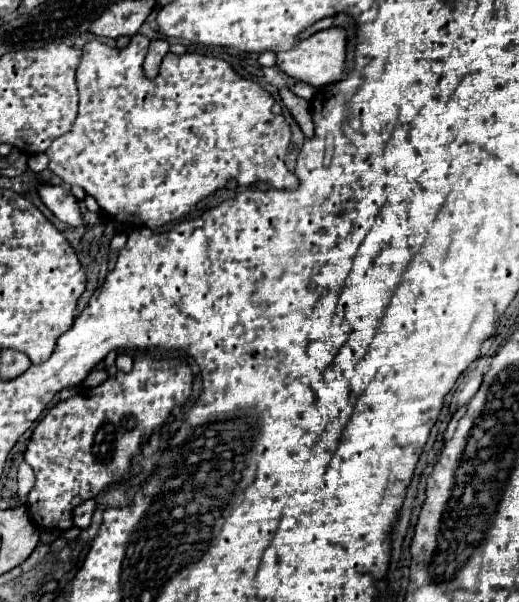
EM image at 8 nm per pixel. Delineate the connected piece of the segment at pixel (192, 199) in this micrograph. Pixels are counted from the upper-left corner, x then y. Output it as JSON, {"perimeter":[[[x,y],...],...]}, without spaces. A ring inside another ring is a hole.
{"perimeter":[[[135,34],[131,38],[131,42],[121,50],[111,48],[107,44],[101,44],[99,40],[91,40],[83,46],[83,58],[81,58],[81,64],[77,68],[79,116],[77,116],[73,128],[67,134],[59,136],[46,151],[50,170],[59,174],[59,178],[65,183],[71,184],[71,186],[81,186],[87,195],[96,199],[100,209],[114,220],[120,223],[133,224],[137,227],[147,226],[151,230],[183,218],[199,200],[203,200],[205,196],[223,188],[227,184],[227,180],[231,180],[231,178],[237,180],[239,186],[253,186],[257,182],[269,182],[273,188],[279,188],[279,190],[295,190],[297,188],[297,176],[291,174],[287,170],[285,162],[283,162],[283,158],[287,154],[287,148],[289,148],[289,140],[291,140],[291,128],[289,128],[283,114],[271,112],[275,100],[265,88],[261,88],[253,80],[241,78],[225,60],[215,58],[215,56],[201,56],[201,54],[183,54],[183,56],[167,54],[161,62],[159,74],[153,80],[149,80],[143,74],[143,60],[145,60],[145,54],[147,54],[147,44],[149,44],[147,36]]]}

